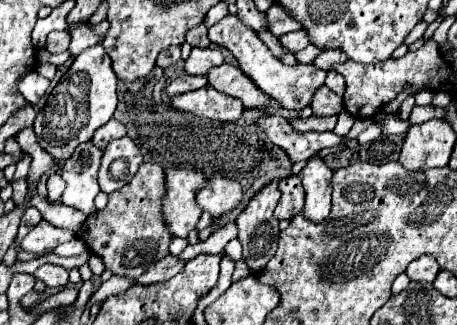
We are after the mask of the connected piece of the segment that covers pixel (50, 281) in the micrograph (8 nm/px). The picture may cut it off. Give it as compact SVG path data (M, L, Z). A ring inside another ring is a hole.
M42 264L36 272L36 278L40 278L48 288L62 288L68 284L68 272L62 266L56 264Z

